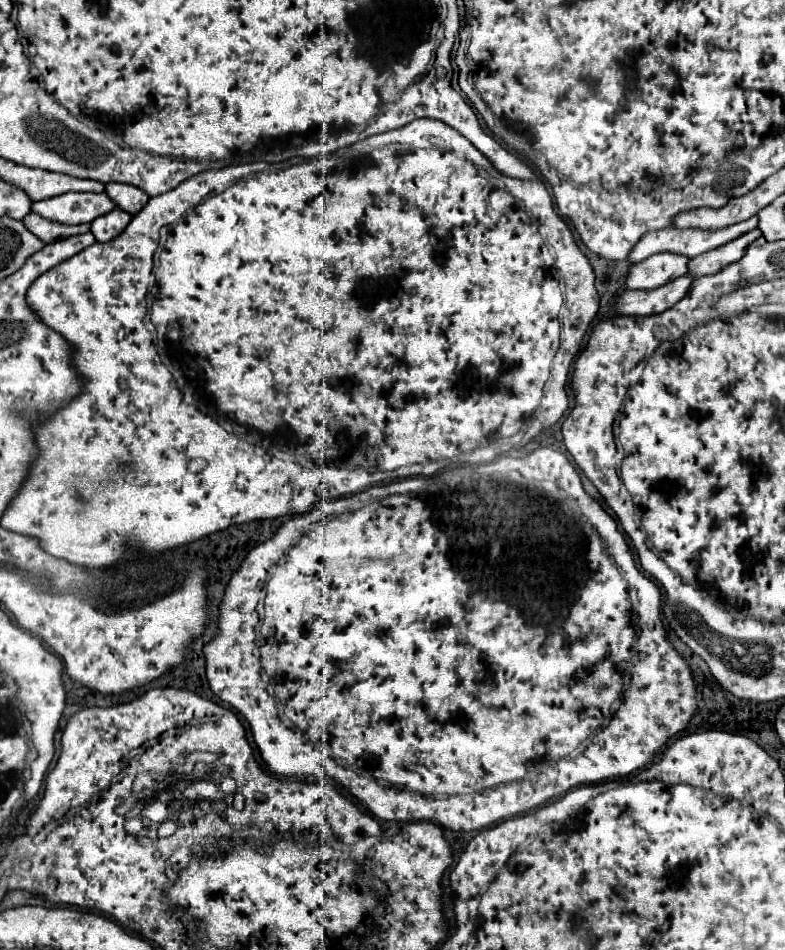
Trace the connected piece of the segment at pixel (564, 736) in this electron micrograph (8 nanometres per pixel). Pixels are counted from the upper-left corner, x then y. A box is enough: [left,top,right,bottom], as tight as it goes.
[204,448,696,830]

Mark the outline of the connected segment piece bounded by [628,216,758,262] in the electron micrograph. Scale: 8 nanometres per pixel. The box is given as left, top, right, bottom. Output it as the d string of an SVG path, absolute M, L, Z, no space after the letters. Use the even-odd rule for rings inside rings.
M752 216L748 220L742 220L742 222L736 222L732 226L726 226L726 228L720 228L720 230L702 230L702 228L664 228L664 230L650 230L642 236L642 240L636 244L636 248L630 252L628 260L630 262L640 262L652 254L660 254L660 252L672 252L672 254L684 254L688 258L694 258L702 252L708 252L712 248L718 248L750 230L754 230L758 226L758 216Z

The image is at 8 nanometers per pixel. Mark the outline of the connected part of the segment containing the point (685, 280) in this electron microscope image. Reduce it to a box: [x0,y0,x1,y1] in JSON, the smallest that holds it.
[616,274,694,316]

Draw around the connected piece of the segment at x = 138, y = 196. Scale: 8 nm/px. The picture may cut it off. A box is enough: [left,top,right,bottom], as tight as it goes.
[106,182,148,214]

